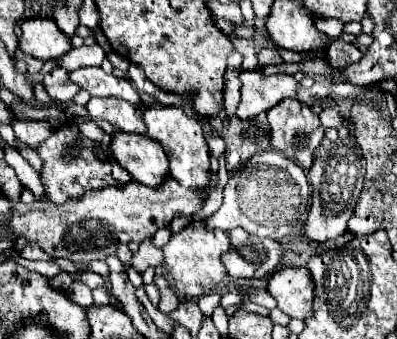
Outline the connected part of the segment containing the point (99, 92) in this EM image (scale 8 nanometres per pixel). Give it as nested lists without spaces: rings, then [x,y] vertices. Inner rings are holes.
[[[83,67],[71,71],[69,77],[71,81],[79,83],[85,91],[89,91],[91,97],[121,97],[129,101],[133,107],[141,107],[141,97],[133,89],[133,85],[127,79],[107,75],[101,67]]]

